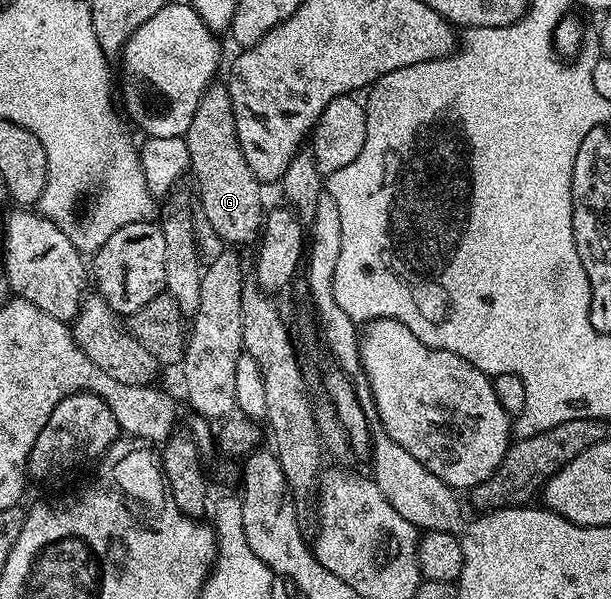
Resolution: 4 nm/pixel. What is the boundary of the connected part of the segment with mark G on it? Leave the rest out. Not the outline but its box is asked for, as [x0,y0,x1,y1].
[183,80,263,248]

